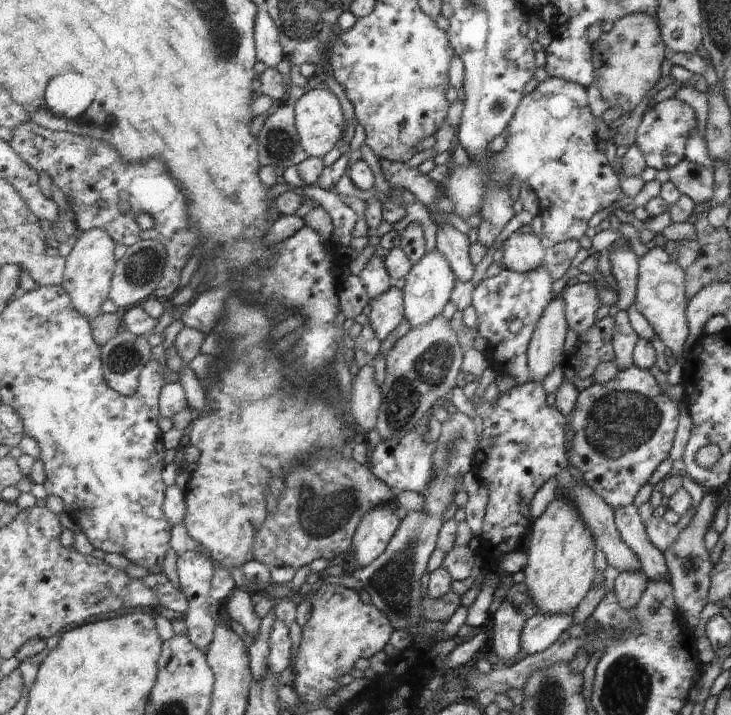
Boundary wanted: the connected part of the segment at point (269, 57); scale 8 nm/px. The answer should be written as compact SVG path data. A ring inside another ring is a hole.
M262 6L257 16L256 40L259 60L264 62L270 69L285 59L282 32L275 23L274 17L266 6Z

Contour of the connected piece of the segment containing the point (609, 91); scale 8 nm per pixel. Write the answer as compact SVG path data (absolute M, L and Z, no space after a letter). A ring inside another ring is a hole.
M637 12L627 14L615 22L614 28L602 35L594 44L595 48L595 80L602 94L602 100L609 103L609 109L603 114L606 124L614 124L616 120L632 114L644 98L656 88L662 78L664 56L669 51L657 18L650 13Z

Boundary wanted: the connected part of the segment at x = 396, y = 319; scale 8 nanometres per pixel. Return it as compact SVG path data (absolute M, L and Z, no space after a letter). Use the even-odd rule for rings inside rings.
M393 287L381 297L371 299L370 322L383 342L396 335L397 328L407 318L407 306L403 289Z

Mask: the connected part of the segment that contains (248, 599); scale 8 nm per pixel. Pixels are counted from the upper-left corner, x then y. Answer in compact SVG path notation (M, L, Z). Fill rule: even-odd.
M238 588L226 600L226 610L230 616L241 623L249 636L258 634L262 619L257 613L257 598L250 596L246 589Z

